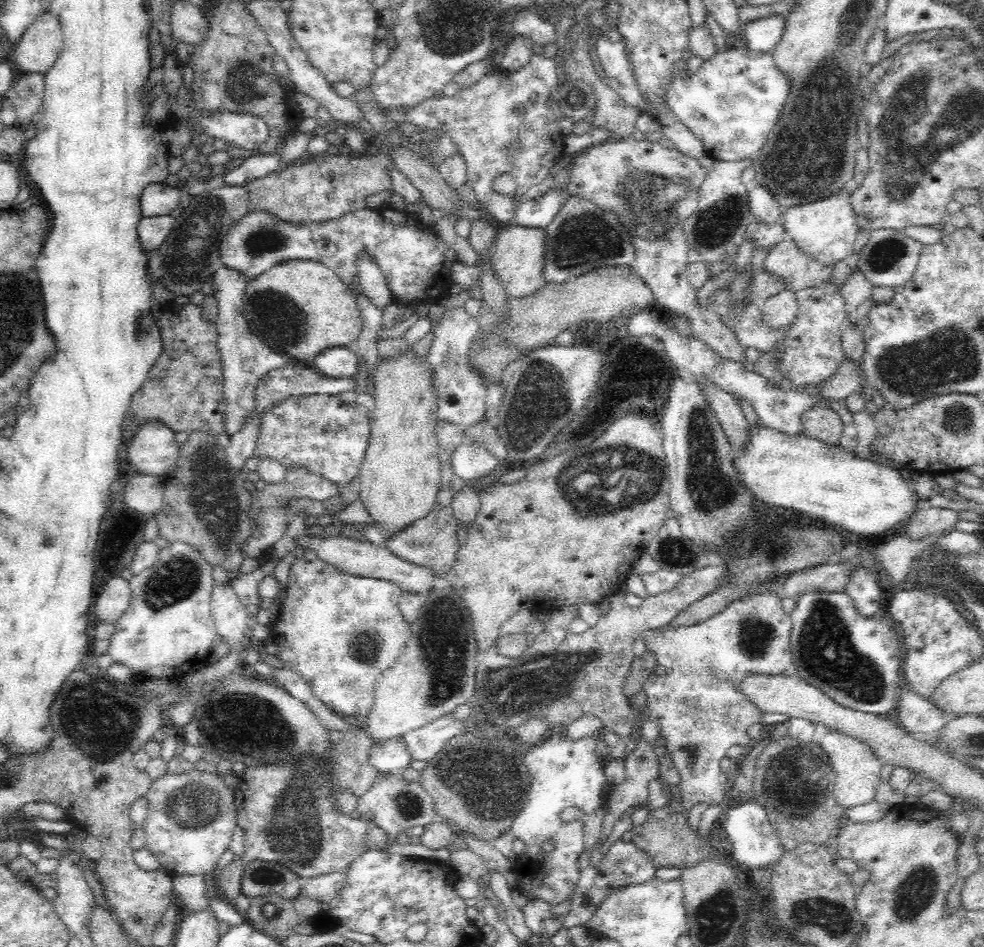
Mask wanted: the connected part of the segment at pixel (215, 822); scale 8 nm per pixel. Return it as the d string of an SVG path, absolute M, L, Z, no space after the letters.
M213 771L164 773L145 794L147 816L143 822L145 848L156 856L160 868L172 876L217 872L218 859L228 849L237 822L235 791Z

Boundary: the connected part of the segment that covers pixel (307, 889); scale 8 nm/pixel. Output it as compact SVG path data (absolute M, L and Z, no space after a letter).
M329 872L322 876L306 879L306 883L301 887L299 893L321 902L325 906L344 888L346 882L346 872Z

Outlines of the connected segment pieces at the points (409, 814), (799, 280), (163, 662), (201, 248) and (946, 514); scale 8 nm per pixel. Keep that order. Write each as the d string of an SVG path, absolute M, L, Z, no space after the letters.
M381 773L368 792L357 798L356 812L361 814L362 820L374 821L374 824L386 833L390 841L395 840L399 834L406 832L409 828L426 827L437 820L430 793L426 792L420 783L408 783L404 781L402 775L396 773Z
M790 236L769 250L763 269L786 281L784 289L793 293L828 281L832 274L832 265L825 267L812 257L800 253Z
M182 542L166 544L166 546L162 548L156 564L130 580L132 596L129 602L129 608L122 618L116 622L116 625L114 625L114 633L109 638L108 652L112 657L112 662L128 667L133 673L142 672L142 674L146 674L147 677L156 679L166 678L174 682L178 677L186 676L188 672L196 672L204 667L206 665L206 660L208 660L208 656L210 656L210 649L212 648L213 643L218 640L217 629L215 628L214 619L212 619L212 611L210 611L210 599L212 599L212 592L214 592L215 584L212 572L213 567L192 546Z
M224 186L192 195L189 207L175 220L168 238L157 251L147 254L147 272L172 293L192 296L223 265L218 243L238 220L250 212L249 196L241 186Z
M922 504L910 518L910 522L902 534L908 535L913 542L918 542L926 536L932 536L937 540L942 536L939 535L940 532L954 528L961 517L961 513L957 511Z

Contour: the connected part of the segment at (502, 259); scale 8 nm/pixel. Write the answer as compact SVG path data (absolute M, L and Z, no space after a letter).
M518 225L498 227L489 266L491 266L495 277L503 284L503 290L507 296L511 296L512 299L524 298L539 289L544 255L545 229L526 228Z

